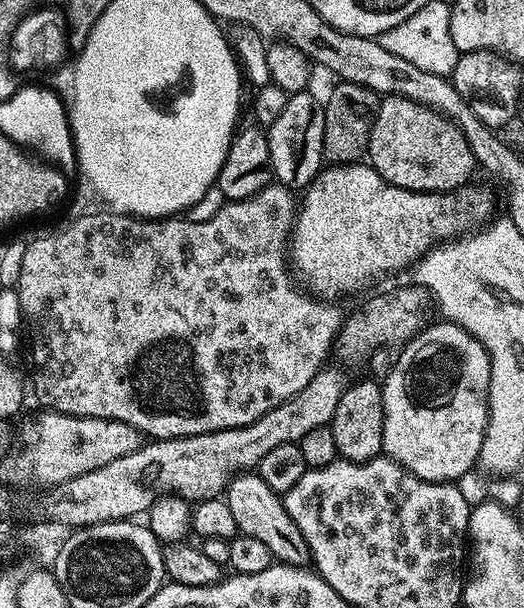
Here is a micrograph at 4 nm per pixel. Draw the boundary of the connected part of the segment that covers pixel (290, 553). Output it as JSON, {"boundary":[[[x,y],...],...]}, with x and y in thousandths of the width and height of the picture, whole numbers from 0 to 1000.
{"boundary":[[[460,778],[435,796],[431,822],[441,839],[441,847],[452,863],[456,878],[483,880],[492,890],[504,891],[529,928],[544,933],[586,934],[592,926],[588,898],[576,883],[576,870],[561,863],[553,844],[546,844],[542,822],[523,804],[508,798],[489,778]]]}

